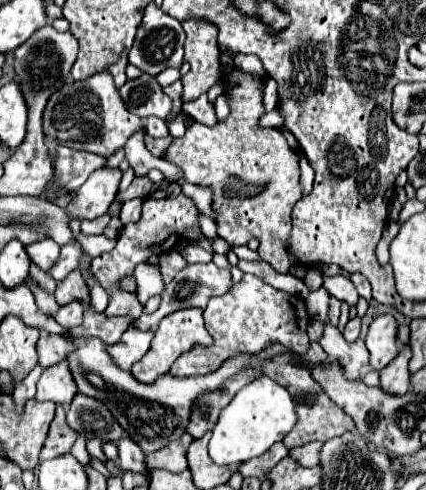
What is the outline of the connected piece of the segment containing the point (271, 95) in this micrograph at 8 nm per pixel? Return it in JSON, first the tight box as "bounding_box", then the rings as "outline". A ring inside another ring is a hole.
{"bounding_box":[263,78,277,112],"outline":[[[267,78],[265,80],[265,90],[263,90],[263,106],[265,106],[265,112],[275,110],[275,104],[277,104],[277,84],[275,84],[273,78]]]}

